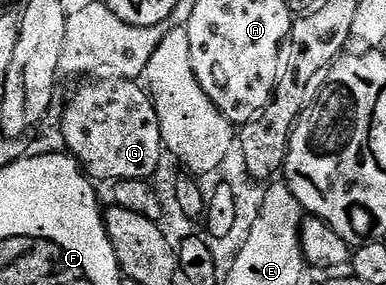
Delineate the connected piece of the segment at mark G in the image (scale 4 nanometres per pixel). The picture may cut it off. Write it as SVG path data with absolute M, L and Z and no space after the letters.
M111 79L110 88L86 84L62 112L62 140L65 151L78 161L91 181L147 180L162 164L164 145L160 118L149 91L141 83Z

